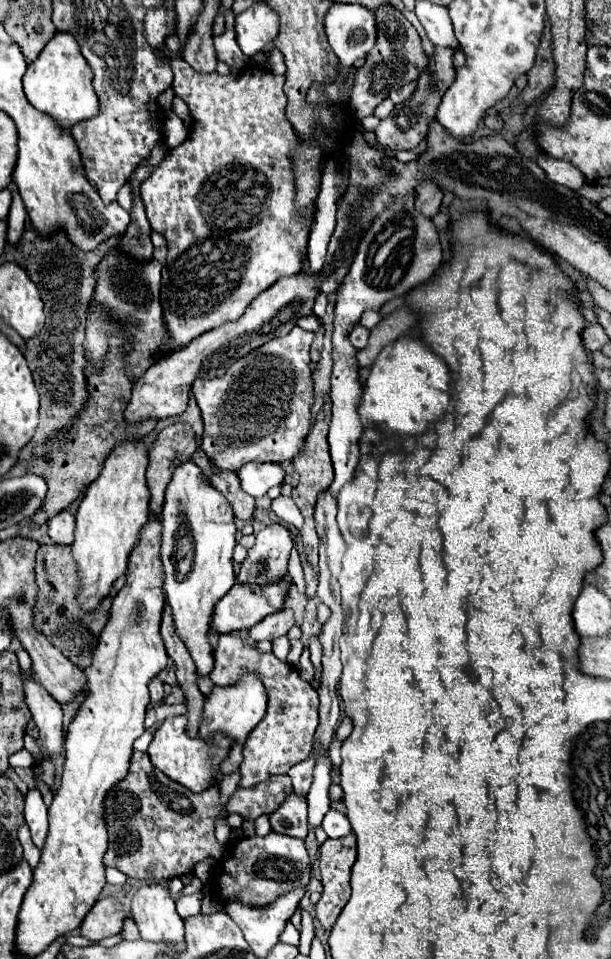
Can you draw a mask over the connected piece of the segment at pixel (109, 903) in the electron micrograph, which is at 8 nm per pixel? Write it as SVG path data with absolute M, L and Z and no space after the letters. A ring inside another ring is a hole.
M105 897L93 905L93 909L87 913L79 929L81 935L87 937L89 941L99 941L121 933L125 919L127 913L123 905L115 897Z

